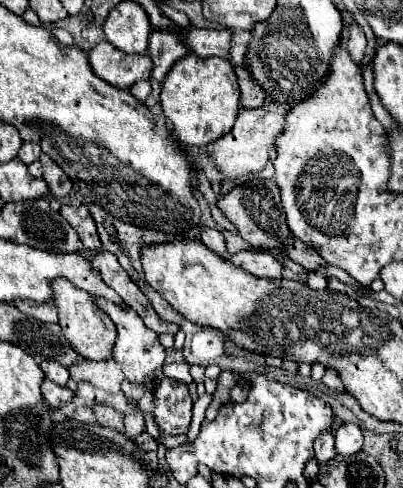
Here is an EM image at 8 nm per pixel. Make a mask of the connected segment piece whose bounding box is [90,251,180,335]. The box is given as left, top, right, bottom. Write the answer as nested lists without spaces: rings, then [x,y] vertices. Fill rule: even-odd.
[[[100,251],[90,257],[90,265],[94,271],[98,271],[102,275],[102,279],[108,287],[112,287],[124,301],[128,301],[128,305],[132,309],[136,309],[138,315],[142,315],[142,321],[148,329],[152,329],[156,333],[170,333],[170,335],[174,335],[180,329],[174,323],[164,323],[164,319],[160,319],[156,315],[156,311],[152,311],[152,305],[148,303],[144,293],[136,287],[136,283],[132,283],[132,279],[122,269],[122,265],[118,263],[114,253]]]

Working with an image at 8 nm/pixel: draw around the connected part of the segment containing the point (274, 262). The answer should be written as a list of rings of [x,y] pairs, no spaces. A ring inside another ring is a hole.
[[[238,251],[230,257],[230,261],[236,267],[246,269],[252,275],[268,277],[268,279],[280,279],[282,277],[282,265],[278,259],[274,259],[266,251]]]

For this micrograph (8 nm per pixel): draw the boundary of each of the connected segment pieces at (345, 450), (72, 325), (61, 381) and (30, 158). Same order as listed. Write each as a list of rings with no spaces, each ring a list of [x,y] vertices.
[[[342,423],[336,435],[336,451],[340,455],[354,455],[362,449],[362,429],[356,423]]]
[[[56,277],[50,285],[52,285],[52,299],[58,309],[58,323],[64,331],[64,337],[72,343],[76,353],[80,353],[90,361],[106,361],[108,357],[112,357],[112,343],[116,341],[116,325],[108,319],[108,315],[104,315],[104,311],[100,311],[100,307],[96,307],[92,295],[74,287],[64,277]]]
[[[44,361],[40,367],[50,381],[54,381],[56,385],[62,385],[62,387],[66,385],[66,381],[68,381],[68,369],[66,367],[62,367],[56,361]]]
[[[24,143],[22,147],[20,147],[20,151],[18,151],[18,157],[20,157],[20,161],[22,163],[26,163],[26,165],[30,165],[30,163],[34,163],[34,161],[38,161],[40,159],[40,145],[38,143]]]

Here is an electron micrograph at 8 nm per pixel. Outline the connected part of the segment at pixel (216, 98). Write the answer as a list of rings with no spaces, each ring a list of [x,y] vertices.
[[[186,55],[174,63],[172,71],[162,81],[160,105],[166,119],[172,123],[176,137],[186,147],[206,147],[226,135],[238,115],[238,79],[234,67],[222,57],[198,57]]]

